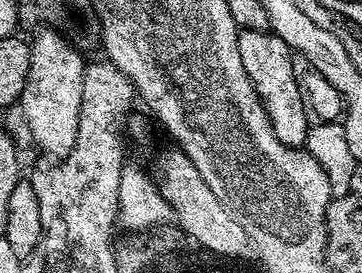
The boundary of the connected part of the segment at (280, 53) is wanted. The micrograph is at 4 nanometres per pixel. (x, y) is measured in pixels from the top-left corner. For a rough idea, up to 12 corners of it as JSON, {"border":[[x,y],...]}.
{"border":[[269,29],[239,30],[244,72],[285,146],[312,122],[295,51]]}

